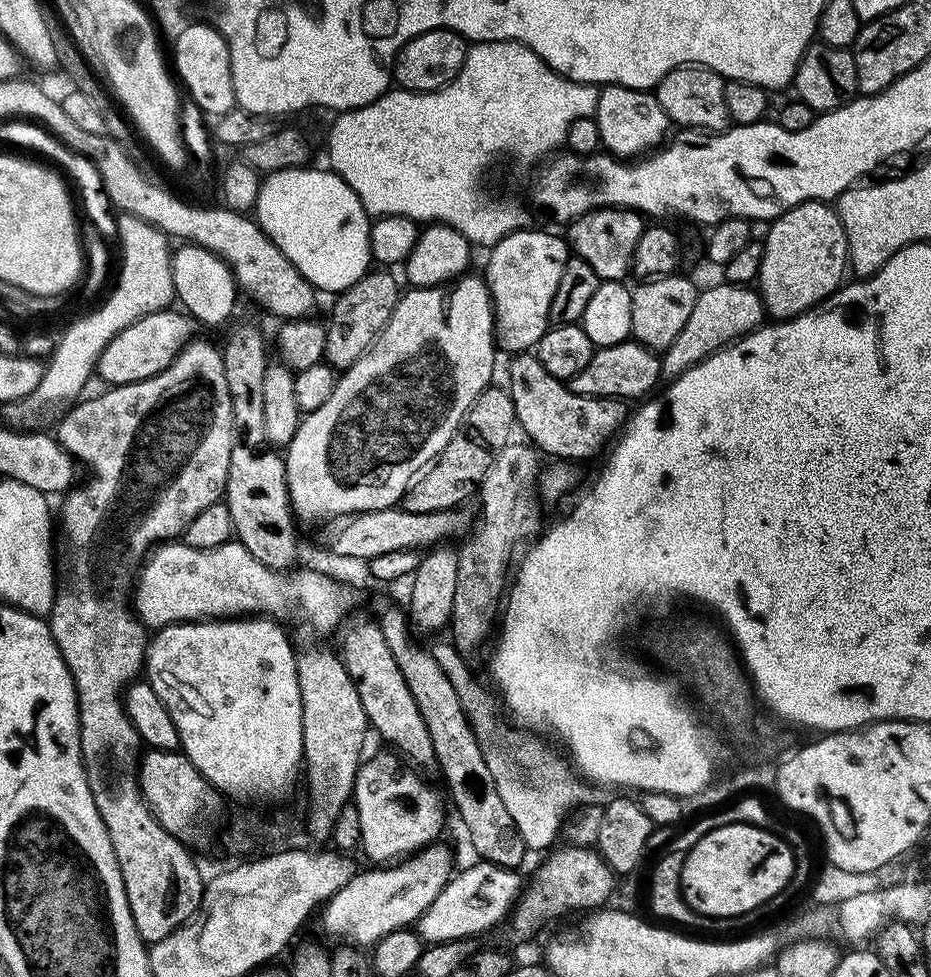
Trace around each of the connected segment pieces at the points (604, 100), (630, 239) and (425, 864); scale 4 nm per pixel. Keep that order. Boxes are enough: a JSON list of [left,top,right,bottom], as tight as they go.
[[594,84,670,158],[566,208,646,282],[323,842,454,946]]

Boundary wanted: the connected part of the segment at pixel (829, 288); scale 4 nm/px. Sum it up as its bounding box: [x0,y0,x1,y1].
[758,200,849,322]

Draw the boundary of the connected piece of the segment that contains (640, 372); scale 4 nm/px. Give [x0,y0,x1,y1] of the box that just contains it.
[567,338,661,402]

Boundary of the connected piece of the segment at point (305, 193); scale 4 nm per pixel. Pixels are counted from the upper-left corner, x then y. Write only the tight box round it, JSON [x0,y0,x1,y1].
[254,166,373,293]

